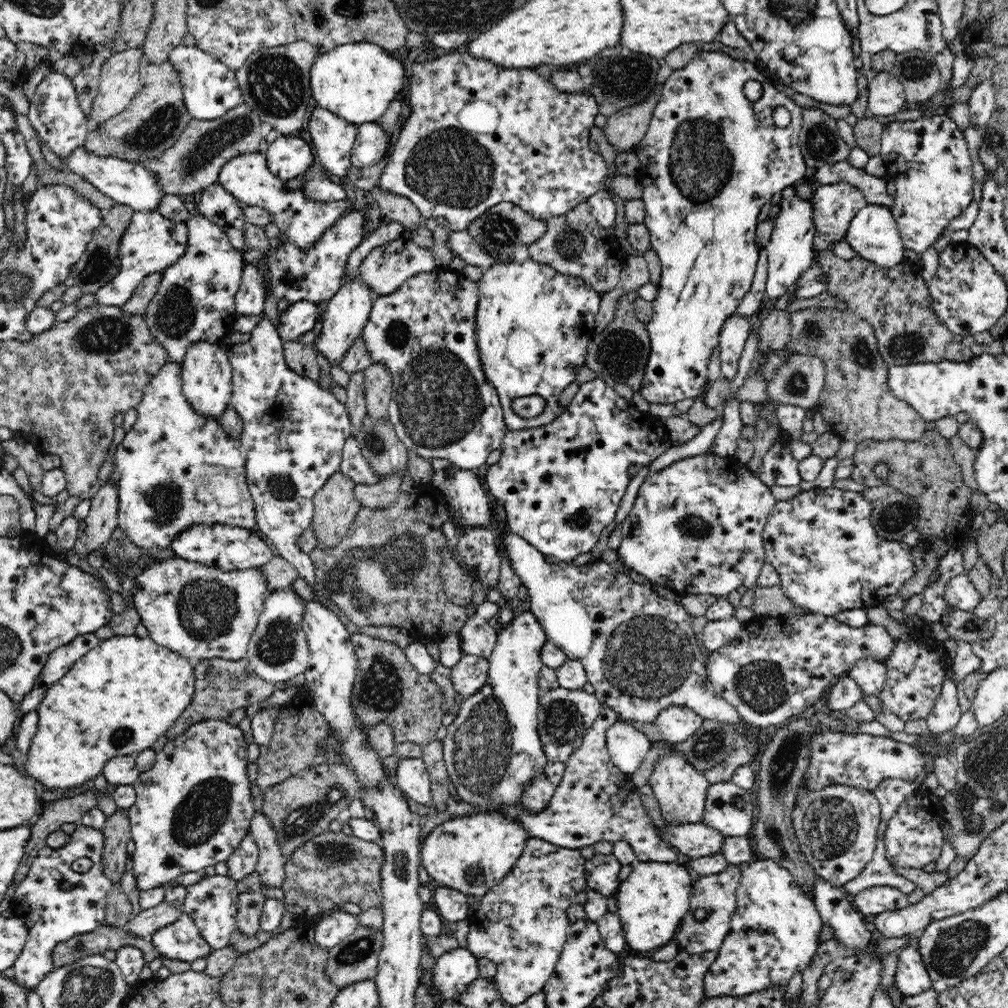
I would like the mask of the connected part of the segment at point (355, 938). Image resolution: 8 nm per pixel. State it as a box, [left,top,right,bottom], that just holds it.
[325,925,382,988]

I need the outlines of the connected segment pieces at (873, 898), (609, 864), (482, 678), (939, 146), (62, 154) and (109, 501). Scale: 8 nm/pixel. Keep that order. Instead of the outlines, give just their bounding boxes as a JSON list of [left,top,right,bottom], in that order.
[[853,886,908,917],[586,854,621,896],[451,655,489,697],[880,114,974,254],[27,69,90,161],[73,479,118,559]]

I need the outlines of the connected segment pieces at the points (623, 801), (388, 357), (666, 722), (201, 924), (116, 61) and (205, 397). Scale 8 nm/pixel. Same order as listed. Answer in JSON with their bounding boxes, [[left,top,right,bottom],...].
[[497,706,677,864],[361,268,508,470],[655,705,703,743],[183,873,238,949],[90,48,143,123],[180,342,233,419]]

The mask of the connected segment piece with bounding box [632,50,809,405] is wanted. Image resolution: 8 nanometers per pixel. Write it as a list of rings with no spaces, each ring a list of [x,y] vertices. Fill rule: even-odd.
[[[722,50],[719,51],[699,51],[694,54],[692,60],[678,70],[672,71],[671,75],[662,80],[659,86],[658,104],[654,108],[654,114],[649,123],[648,131],[644,139],[635,147],[632,152],[638,157],[639,171],[636,178],[642,184],[642,200],[646,207],[644,224],[648,227],[651,235],[652,249],[658,255],[661,264],[661,280],[658,282],[658,296],[653,300],[653,315],[646,323],[649,337],[651,338],[650,356],[646,364],[646,372],[642,380],[640,393],[649,403],[673,404],[685,398],[695,399],[703,389],[703,385],[708,380],[708,365],[712,351],[719,346],[720,328],[728,316],[732,316],[738,308],[739,301],[750,292],[756,264],[758,264],[759,249],[756,245],[756,227],[758,214],[764,204],[770,203],[773,194],[782,192],[786,187],[791,187],[798,180],[809,177],[809,167],[802,157],[801,146],[799,145],[799,134],[803,126],[803,109],[795,104],[788,95],[780,92],[772,81],[762,75],[757,63],[748,60],[738,60],[730,57]],[[748,80],[757,80],[763,88],[763,93],[759,100],[750,102],[744,95],[742,88]],[[777,106],[783,106],[790,111],[792,121],[786,128],[778,128],[773,120],[774,110]]]

